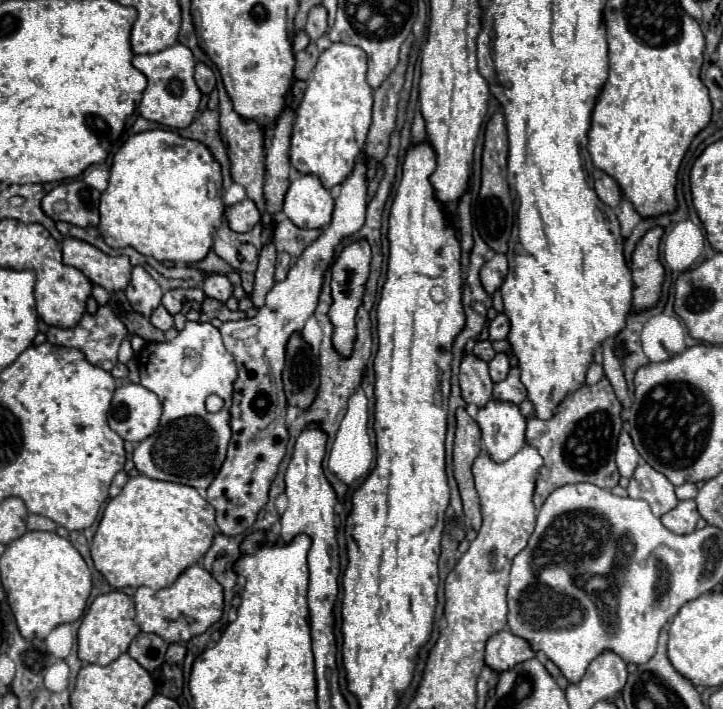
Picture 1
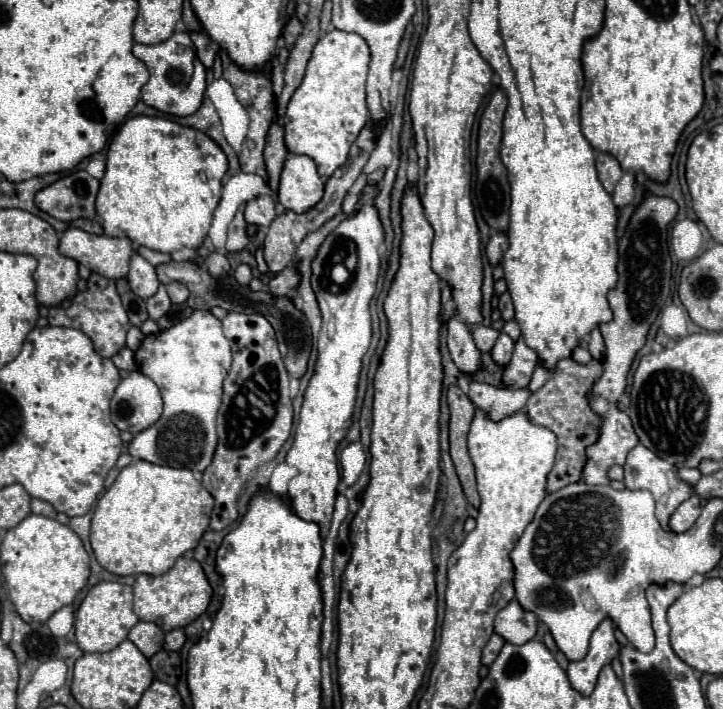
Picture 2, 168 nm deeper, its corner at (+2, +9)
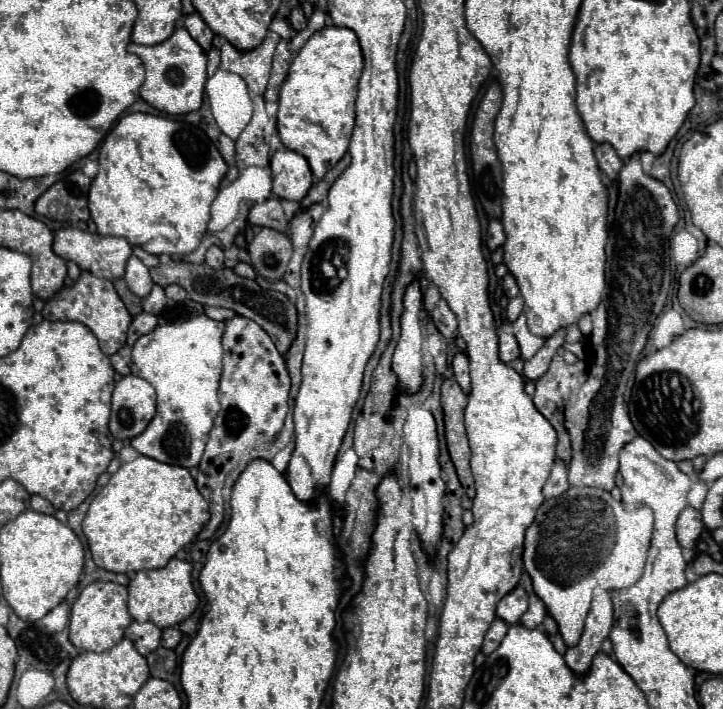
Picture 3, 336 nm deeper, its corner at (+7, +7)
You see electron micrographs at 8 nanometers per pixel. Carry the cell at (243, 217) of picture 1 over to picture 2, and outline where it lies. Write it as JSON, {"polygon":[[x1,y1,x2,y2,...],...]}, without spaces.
{"polygon":[[260,195,258,199,252,199,246,203,244,219,252,225,270,225,274,219,274,197,272,195]]}

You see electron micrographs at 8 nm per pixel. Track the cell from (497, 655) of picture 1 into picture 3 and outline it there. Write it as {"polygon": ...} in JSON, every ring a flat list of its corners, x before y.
{"polygon":[[517,587,497,603,497,617,507,621,509,625,515,625,515,623,519,623,519,619,527,611,527,607,529,607,529,595,525,589]]}

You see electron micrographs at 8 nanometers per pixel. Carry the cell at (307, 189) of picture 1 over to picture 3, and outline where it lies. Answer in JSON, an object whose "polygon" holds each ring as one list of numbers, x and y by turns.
{"polygon":[[277,151,271,157,273,195,279,199,301,201,313,185,313,173,305,157,295,151]]}

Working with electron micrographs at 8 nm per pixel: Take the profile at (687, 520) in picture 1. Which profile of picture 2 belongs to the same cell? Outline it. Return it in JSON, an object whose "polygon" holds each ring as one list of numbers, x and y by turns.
{"polygon":[[692,495,690,499,686,499,672,515,670,515,670,529,676,533,682,533,686,529,690,529,694,525,694,521,698,519,702,511,702,501,698,495]]}

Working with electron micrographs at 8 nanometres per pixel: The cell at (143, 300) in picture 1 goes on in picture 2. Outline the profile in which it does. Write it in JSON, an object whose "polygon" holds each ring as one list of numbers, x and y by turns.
{"polygon":[[134,253,130,259,128,283,130,283,130,289,142,299,148,299,150,295,154,295,158,291,158,285,160,285,154,267,138,253]]}

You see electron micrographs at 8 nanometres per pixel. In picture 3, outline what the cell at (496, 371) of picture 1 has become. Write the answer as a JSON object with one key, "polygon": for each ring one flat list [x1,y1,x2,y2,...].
{"polygon":[[507,331,499,333,499,357,501,357,503,363,509,363,509,361,519,357,517,339,511,333,507,333]]}

